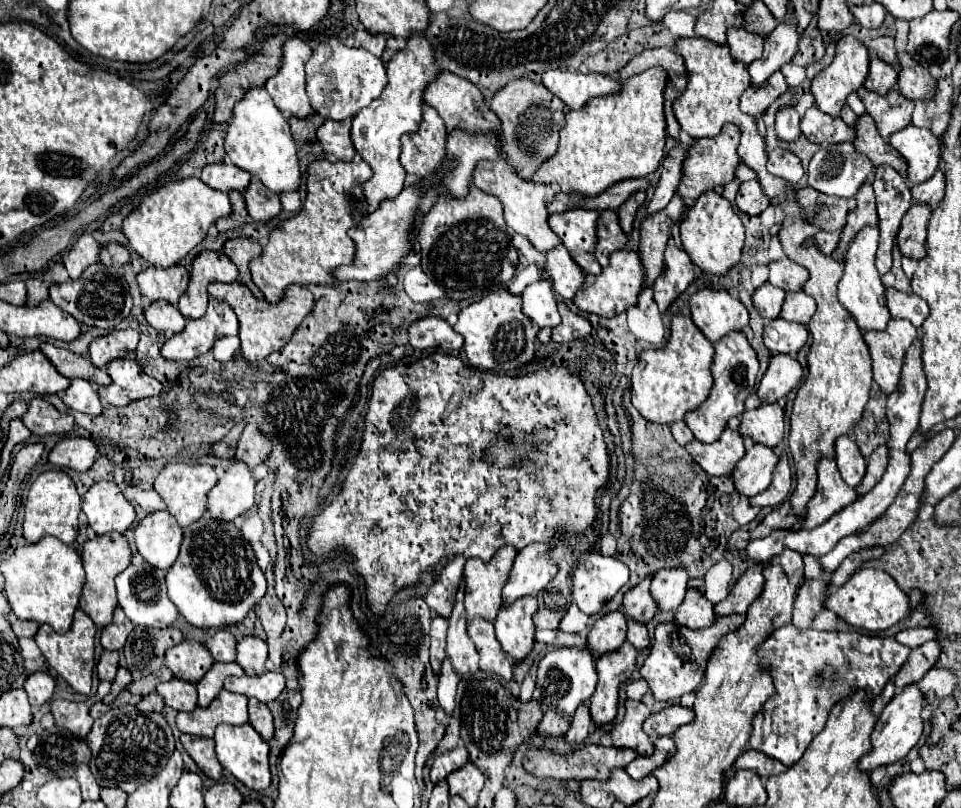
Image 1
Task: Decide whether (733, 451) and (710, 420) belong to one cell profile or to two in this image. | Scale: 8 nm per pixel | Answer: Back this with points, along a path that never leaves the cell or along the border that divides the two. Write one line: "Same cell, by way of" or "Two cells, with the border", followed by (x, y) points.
Two cells, with the border (695, 439), (703, 441), (703, 443), (712, 443), (717, 441), (721, 433), (724, 433), (725, 427), (728, 427)

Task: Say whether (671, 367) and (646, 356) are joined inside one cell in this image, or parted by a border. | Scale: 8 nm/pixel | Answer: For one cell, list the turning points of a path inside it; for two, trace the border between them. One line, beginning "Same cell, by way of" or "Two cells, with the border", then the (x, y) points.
Same cell, by way of (658, 364)

